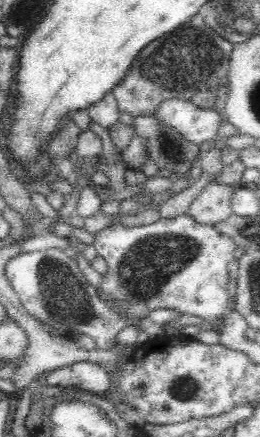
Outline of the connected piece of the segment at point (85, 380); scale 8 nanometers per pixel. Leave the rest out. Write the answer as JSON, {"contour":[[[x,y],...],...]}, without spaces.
{"contour":[[[77,362],[56,369],[42,382],[46,386],[61,386],[68,389],[77,386],[89,395],[89,392],[105,393],[111,387],[111,377],[104,366],[90,362]]]}

